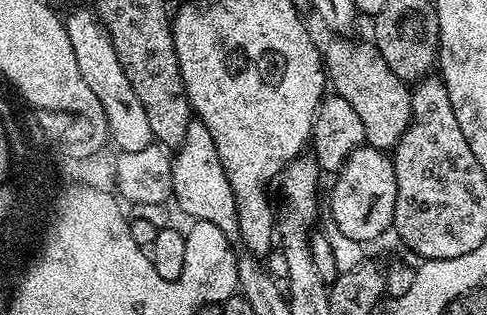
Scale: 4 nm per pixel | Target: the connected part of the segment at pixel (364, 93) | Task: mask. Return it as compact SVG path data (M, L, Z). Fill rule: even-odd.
M338 35L330 40L334 41L324 45L324 68L329 88L344 98L364 122L366 144L373 149L394 150L410 126L411 90L407 82L392 73L373 40L350 41L354 39L346 35Z

